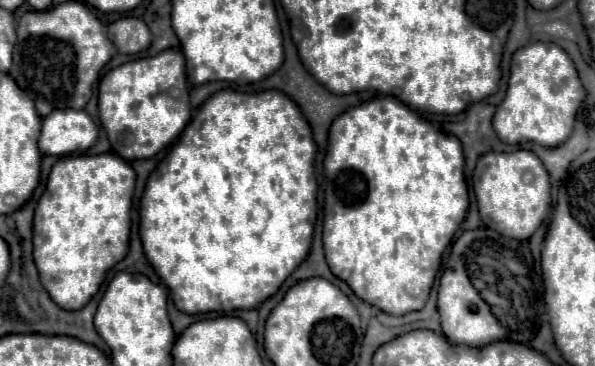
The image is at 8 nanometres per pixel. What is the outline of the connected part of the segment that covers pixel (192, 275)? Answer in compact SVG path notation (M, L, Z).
M222 90L210 96L192 118L192 122L184 128L184 134L172 146L170 154L160 162L154 174L148 180L140 202L140 236L144 244L144 252L162 278L162 282L172 292L172 300L178 310L186 314L204 314L204 312L230 312L230 310L252 310L262 304L266 298L274 296L284 280L300 266L300 262L308 256L312 246L314 222L316 222L316 178L314 178L314 154L316 142L312 138L312 130L300 108L278 90L262 92L262 94L240 94L234 90Z

